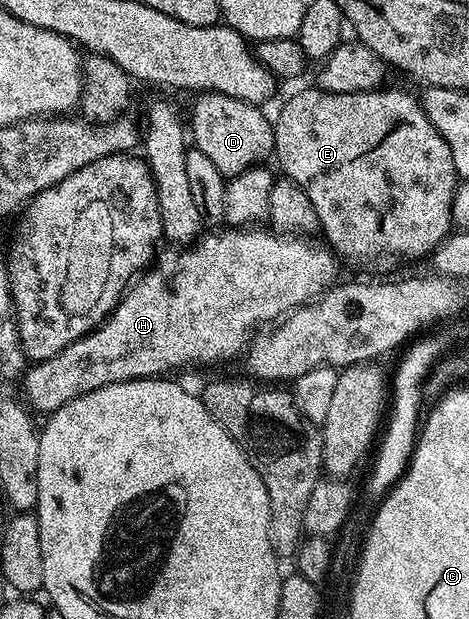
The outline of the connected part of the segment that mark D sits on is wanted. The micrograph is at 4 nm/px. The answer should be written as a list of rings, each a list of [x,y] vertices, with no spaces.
[[[201,93],[193,103],[193,116],[188,116],[187,127],[191,132],[191,143],[196,150],[207,153],[210,161],[215,161],[215,169],[226,177],[243,173],[249,167],[256,167],[266,162],[265,158],[274,154],[273,123],[264,115],[262,108],[255,103],[239,101],[235,97],[227,97],[223,93]]]

